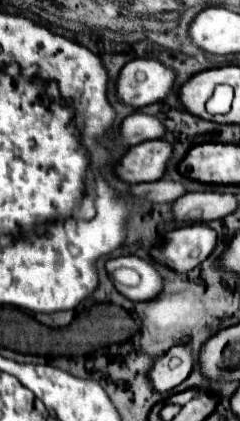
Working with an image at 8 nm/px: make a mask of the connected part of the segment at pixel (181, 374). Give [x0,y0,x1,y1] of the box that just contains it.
[149,345,193,393]

